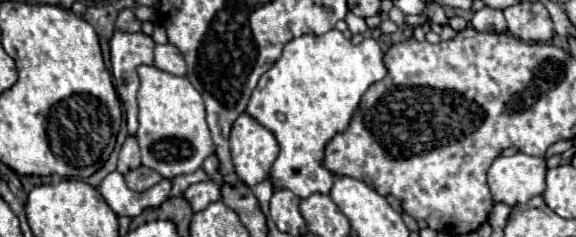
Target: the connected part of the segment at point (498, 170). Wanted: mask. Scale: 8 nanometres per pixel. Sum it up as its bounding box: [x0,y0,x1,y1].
[488,154,544,206]

